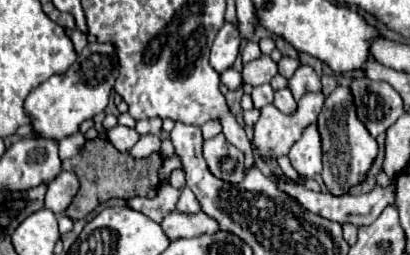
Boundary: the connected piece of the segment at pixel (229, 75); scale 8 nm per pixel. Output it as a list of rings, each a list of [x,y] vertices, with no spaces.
[[[227,68],[223,74],[221,74],[221,82],[229,88],[229,90],[237,90],[243,86],[243,78],[241,74],[235,70],[235,68]]]

